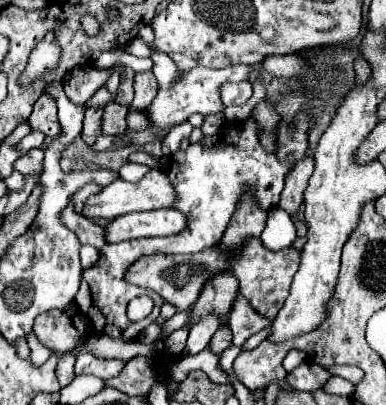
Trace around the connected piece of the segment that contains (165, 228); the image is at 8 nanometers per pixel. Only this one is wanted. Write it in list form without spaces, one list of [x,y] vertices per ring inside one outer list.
[[[154,209],[144,213],[130,213],[112,219],[104,227],[106,243],[120,243],[138,237],[166,237],[176,235],[186,227],[186,215],[174,209]]]

